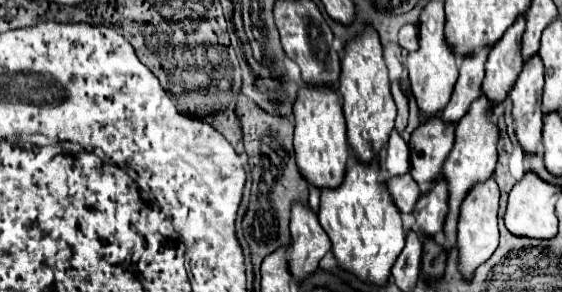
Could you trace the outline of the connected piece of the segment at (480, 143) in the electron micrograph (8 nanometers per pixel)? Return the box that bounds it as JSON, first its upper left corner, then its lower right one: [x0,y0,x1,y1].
[442,93,500,249]

